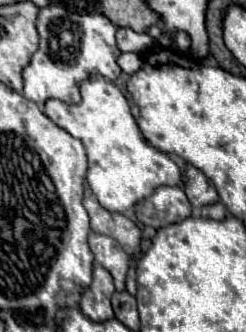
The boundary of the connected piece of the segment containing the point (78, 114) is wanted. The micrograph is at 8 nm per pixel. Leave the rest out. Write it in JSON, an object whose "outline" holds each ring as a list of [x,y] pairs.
{"outline":[[[90,76],[82,82],[82,102],[64,104],[60,100],[48,100],[44,104],[44,114],[56,122],[60,128],[80,138],[88,152],[88,184],[96,194],[98,202],[108,212],[124,212],[136,202],[150,196],[160,186],[180,186],[184,182],[184,172],[178,168],[168,154],[152,148],[140,134],[140,128],[130,114],[130,104],[126,96],[102,76]]]}

